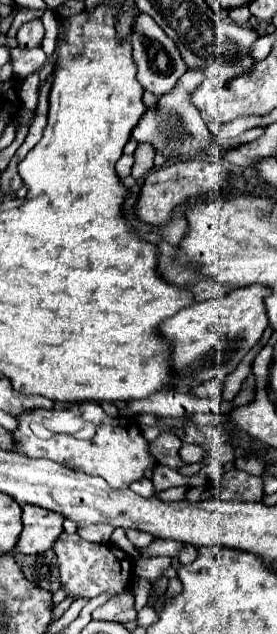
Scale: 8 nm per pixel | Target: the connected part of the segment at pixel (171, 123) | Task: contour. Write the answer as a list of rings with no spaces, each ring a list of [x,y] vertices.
[[[188,69],[184,73],[184,77],[180,77],[180,85],[176,87],[176,91],[168,93],[168,97],[160,97],[158,101],[158,109],[156,111],[146,111],[146,115],[142,117],[142,121],[138,123],[138,127],[132,131],[132,137],[142,143],[152,143],[156,151],[170,155],[172,159],[178,157],[186,157],[186,155],[200,155],[204,149],[210,147],[214,135],[208,131],[206,121],[202,119],[200,111],[192,105],[190,101],[190,93],[204,81],[204,71],[202,69]]]

